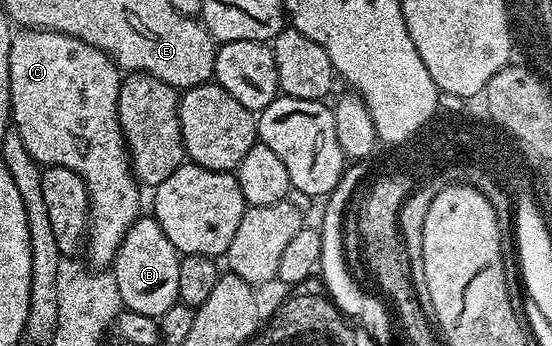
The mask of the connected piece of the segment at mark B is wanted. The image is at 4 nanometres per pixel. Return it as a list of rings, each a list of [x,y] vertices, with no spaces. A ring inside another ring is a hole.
[[[140,215],[125,234],[113,265],[113,275],[117,280],[124,309],[158,318],[165,314],[165,310],[169,310],[169,306],[180,303],[177,290],[180,259],[180,252],[173,246],[173,242],[169,242],[169,238],[165,238],[165,230],[161,230],[154,215]]]

